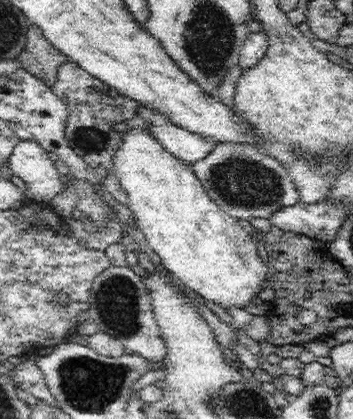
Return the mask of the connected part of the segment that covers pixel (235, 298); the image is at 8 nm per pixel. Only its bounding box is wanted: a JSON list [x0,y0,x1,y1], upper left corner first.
[114,129,269,310]

